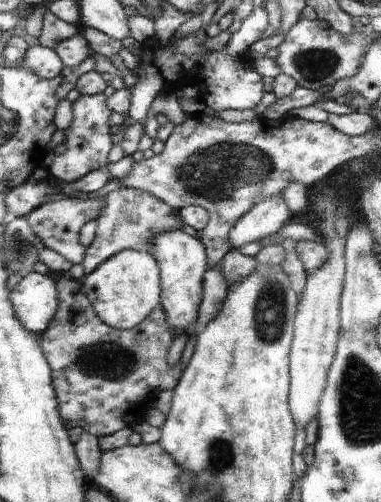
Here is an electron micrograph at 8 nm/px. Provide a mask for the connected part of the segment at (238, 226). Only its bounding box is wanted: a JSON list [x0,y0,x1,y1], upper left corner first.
[228,193,295,247]

